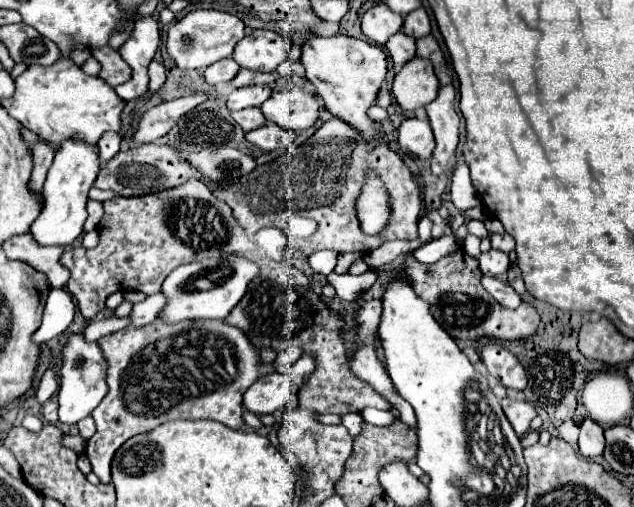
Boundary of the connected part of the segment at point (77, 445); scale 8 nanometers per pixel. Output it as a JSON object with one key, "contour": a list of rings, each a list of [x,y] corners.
{"contour":[[[64,435],[62,441],[60,441],[64,447],[76,451],[76,453],[82,453],[84,451],[84,439],[80,435]]]}

